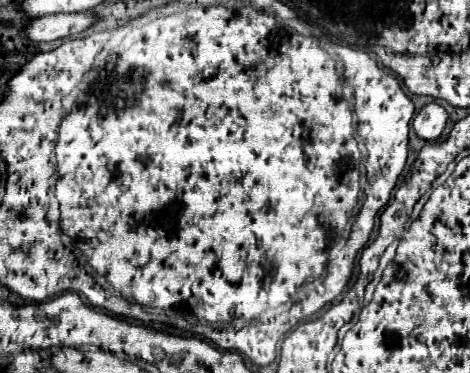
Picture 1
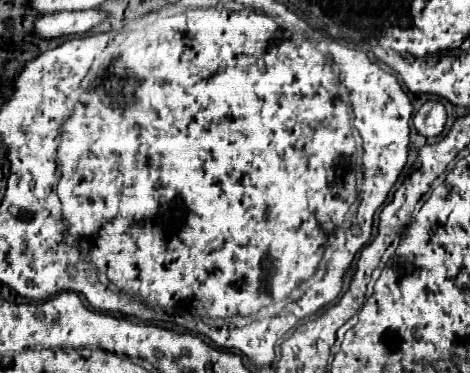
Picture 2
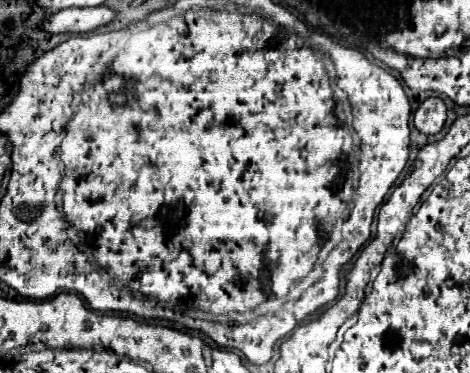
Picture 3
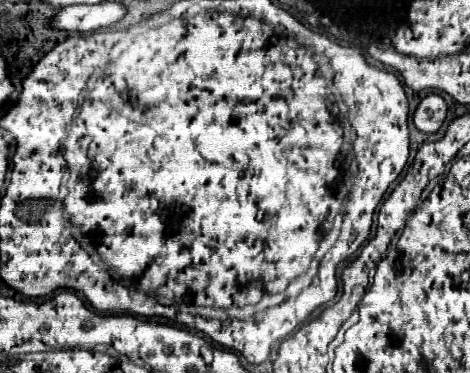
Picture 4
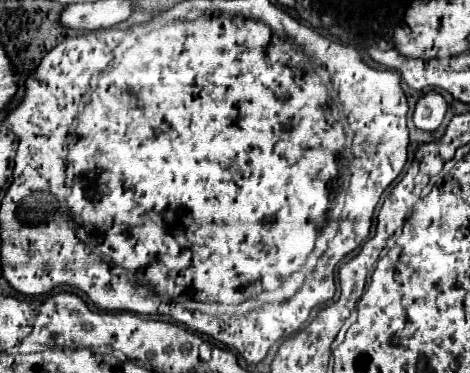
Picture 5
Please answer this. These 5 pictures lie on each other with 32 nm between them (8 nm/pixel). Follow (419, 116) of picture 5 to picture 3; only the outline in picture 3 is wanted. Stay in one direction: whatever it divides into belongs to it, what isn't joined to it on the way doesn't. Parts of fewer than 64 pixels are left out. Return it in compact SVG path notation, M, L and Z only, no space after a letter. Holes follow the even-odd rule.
M440 98L424 100L422 106L414 114L414 126L426 136L438 134L444 122L446 122L446 106Z

